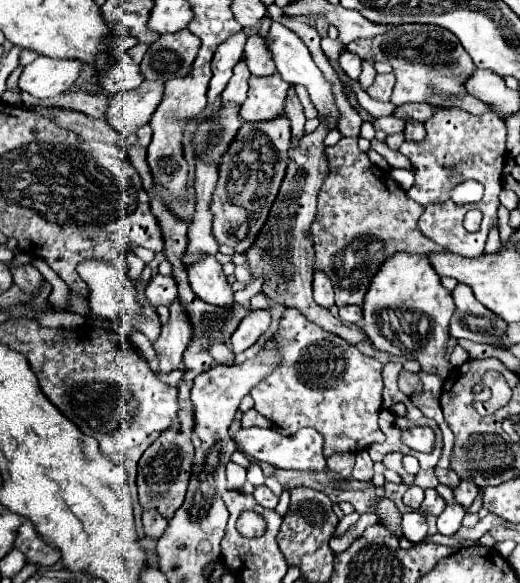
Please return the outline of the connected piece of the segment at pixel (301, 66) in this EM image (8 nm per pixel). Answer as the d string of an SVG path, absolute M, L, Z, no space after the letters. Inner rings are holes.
M277 21L271 23L271 27L269 27L267 35L265 35L265 45L267 45L267 49L271 51L271 57L273 57L273 61L275 61L277 71L281 73L283 81L287 81L289 85L305 85L307 91L309 91L309 95L311 95L311 99L313 99L313 103L315 103L315 107L317 107L319 117L329 117L329 129L335 129L335 127L337 127L337 117L339 117L339 113L337 113L337 109L335 109L335 105L333 105L331 85L323 79L321 71L319 71L317 65L313 63L307 45L305 45L291 29L287 29L285 25L281 25L281 23L277 23Z

